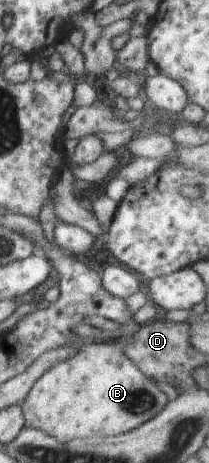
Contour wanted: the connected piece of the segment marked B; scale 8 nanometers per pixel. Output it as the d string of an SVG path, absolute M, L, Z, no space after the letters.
M97 340L93 344L82 345L82 349L75 356L56 363L43 373L20 406L25 419L24 426L42 430L59 442L68 443L72 440L88 438L92 434L100 434L104 437L126 434L157 416L166 407L168 401L156 381L146 377L135 363L124 355L123 350Z

